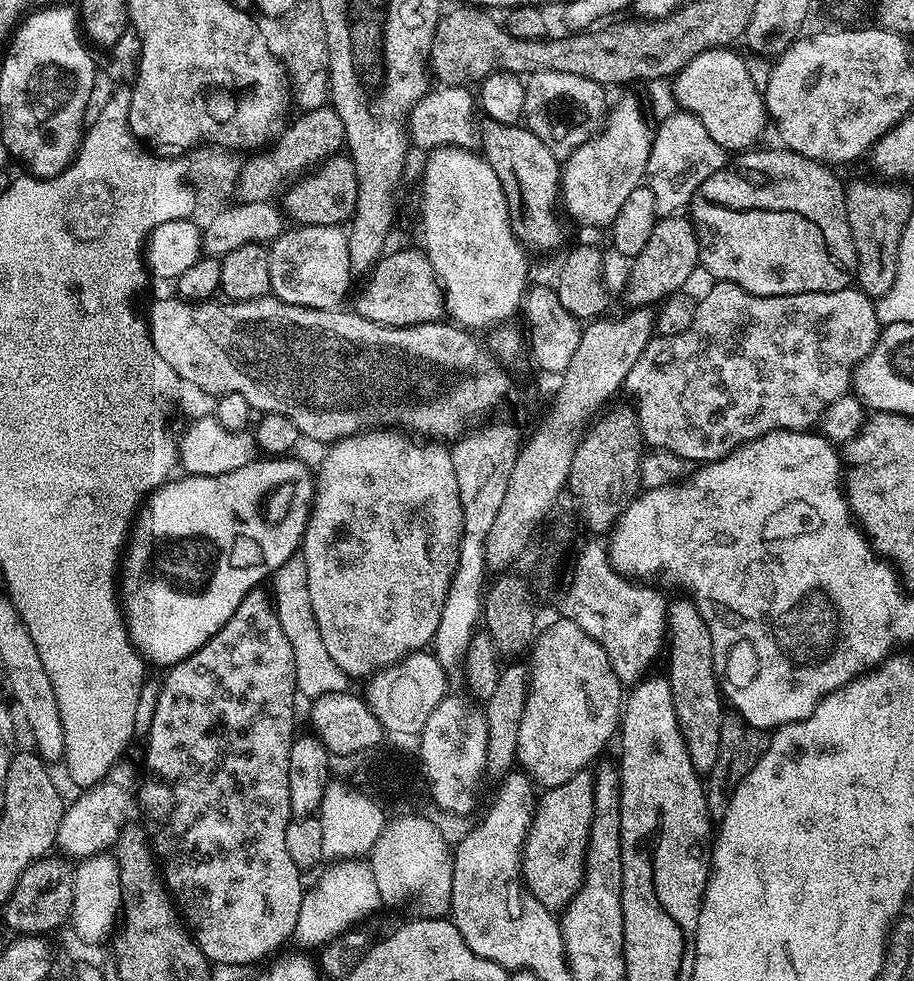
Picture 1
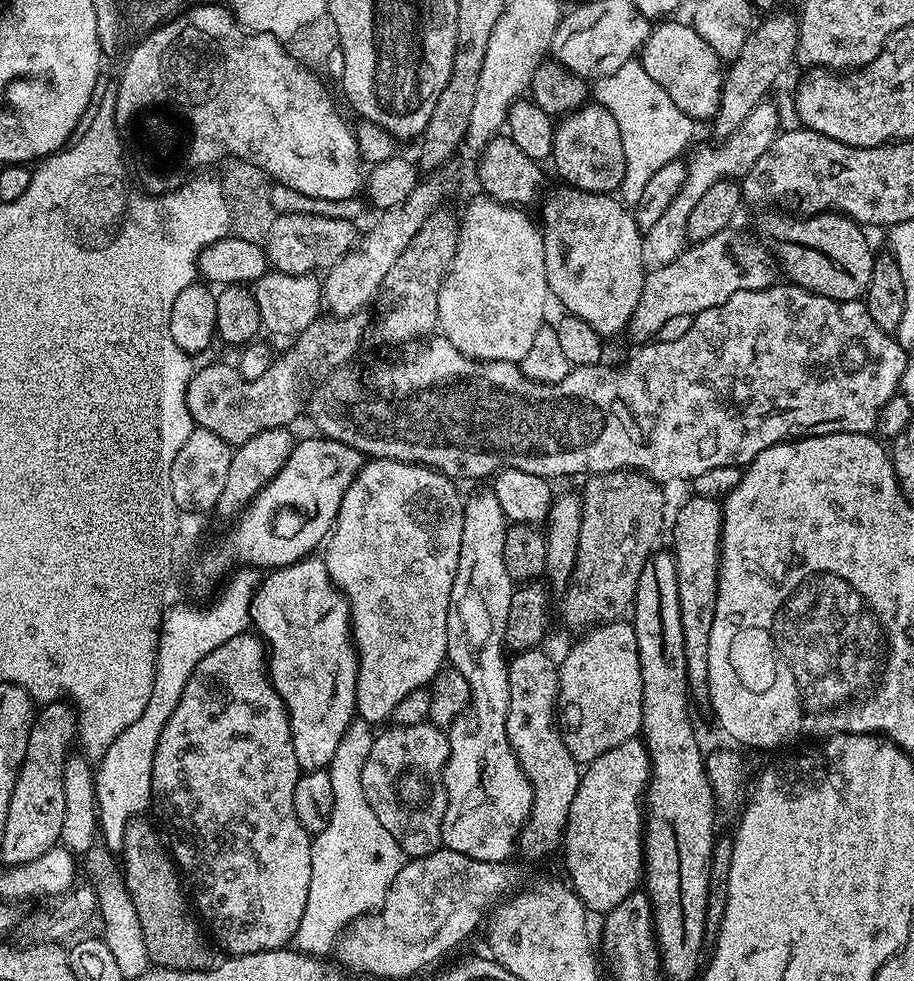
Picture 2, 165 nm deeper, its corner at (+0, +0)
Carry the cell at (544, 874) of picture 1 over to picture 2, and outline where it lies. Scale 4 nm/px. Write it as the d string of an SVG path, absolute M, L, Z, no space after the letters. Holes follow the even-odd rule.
M640 738L622 742L622 746L614 746L614 750L606 750L606 754L594 758L591 764L583 769L574 802L570 802L562 849L564 848L564 868L568 871L570 887L589 913L606 914L623 900L629 899L635 893L632 892L635 888L641 887L644 875L642 793L648 786L649 771L648 752Z

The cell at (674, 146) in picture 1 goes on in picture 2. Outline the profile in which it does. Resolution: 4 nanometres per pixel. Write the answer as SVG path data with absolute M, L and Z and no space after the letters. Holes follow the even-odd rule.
M761 102L757 105L750 111L746 120L738 126L738 130L734 130L728 137L714 143L716 145L713 148L700 148L692 157L687 157L684 184L662 214L662 218L658 218L658 222L654 222L654 226L643 233L645 243L649 240L664 240L664 236L660 236L660 232L668 232L668 224L687 224L691 210L694 209L702 194L710 189L710 186L720 180L743 178L748 175L754 162L758 162L758 158L772 145L773 138L782 128L775 106L768 103Z

